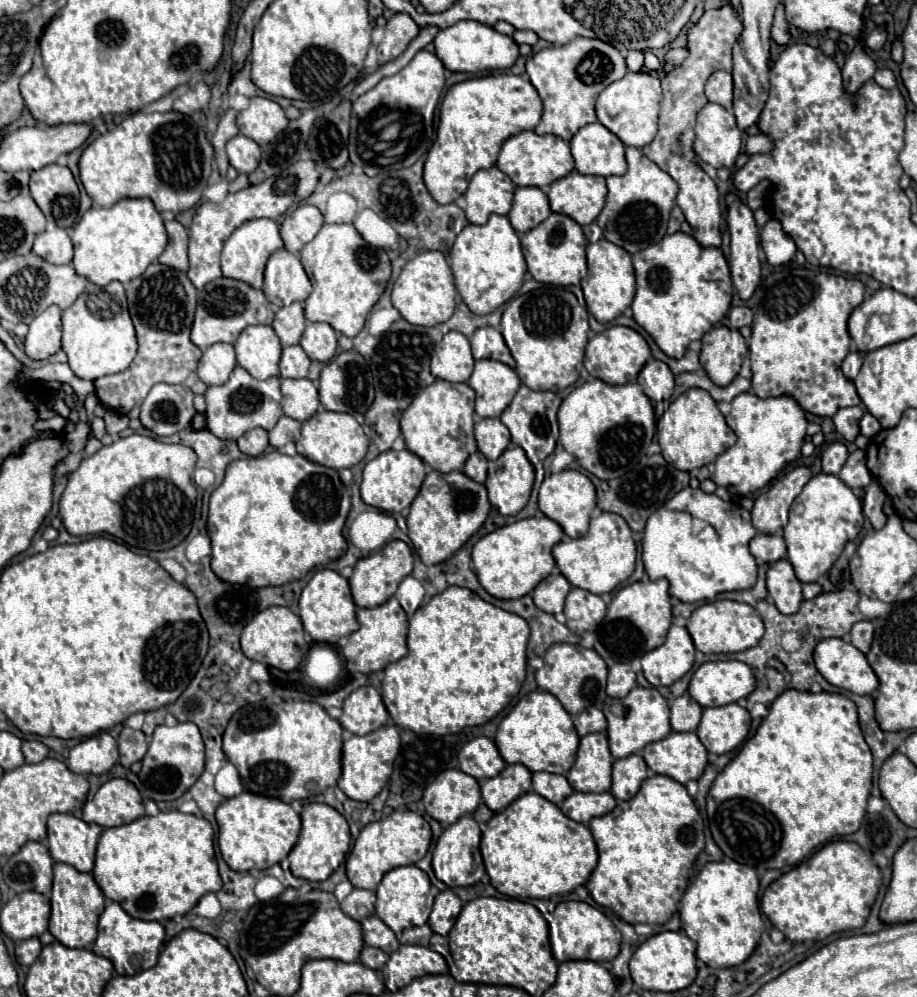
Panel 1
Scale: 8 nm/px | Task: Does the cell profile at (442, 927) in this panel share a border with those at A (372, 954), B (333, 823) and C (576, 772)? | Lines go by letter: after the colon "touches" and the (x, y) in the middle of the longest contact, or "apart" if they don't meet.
A: apart
B: apart
C: apart

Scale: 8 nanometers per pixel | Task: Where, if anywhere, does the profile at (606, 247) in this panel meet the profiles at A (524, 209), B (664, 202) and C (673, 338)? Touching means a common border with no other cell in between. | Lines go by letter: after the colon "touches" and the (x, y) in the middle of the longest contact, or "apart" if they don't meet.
A: apart
B: touches (617, 245)
C: touches (635, 282)

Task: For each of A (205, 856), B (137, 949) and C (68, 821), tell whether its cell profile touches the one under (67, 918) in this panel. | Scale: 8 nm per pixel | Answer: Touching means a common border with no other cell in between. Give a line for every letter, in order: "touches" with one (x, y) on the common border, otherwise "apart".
A: touches (98, 886)
B: touches (97, 923)
C: touches (72, 866)

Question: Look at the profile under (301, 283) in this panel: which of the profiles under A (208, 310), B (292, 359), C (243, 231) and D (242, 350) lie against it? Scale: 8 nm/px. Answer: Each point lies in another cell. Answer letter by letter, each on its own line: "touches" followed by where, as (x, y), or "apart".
A: touches (268, 299)
B: apart
C: touches (265, 265)
D: apart

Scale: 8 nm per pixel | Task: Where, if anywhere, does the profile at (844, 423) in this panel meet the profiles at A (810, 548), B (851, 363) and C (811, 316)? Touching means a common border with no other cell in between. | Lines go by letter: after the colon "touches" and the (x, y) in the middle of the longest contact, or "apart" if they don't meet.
A: apart
B: apart
C: touches (845, 407)

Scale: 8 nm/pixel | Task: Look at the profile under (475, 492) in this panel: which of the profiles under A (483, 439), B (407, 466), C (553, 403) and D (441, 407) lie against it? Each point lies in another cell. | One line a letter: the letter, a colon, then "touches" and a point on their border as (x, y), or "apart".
A: apart
B: touches (418, 490)
C: apart
D: touches (444, 472)

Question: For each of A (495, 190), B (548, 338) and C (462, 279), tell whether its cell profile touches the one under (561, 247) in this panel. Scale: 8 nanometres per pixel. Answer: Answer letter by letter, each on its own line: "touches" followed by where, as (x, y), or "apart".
A: apart
B: touches (556, 285)
C: touches (522, 254)

